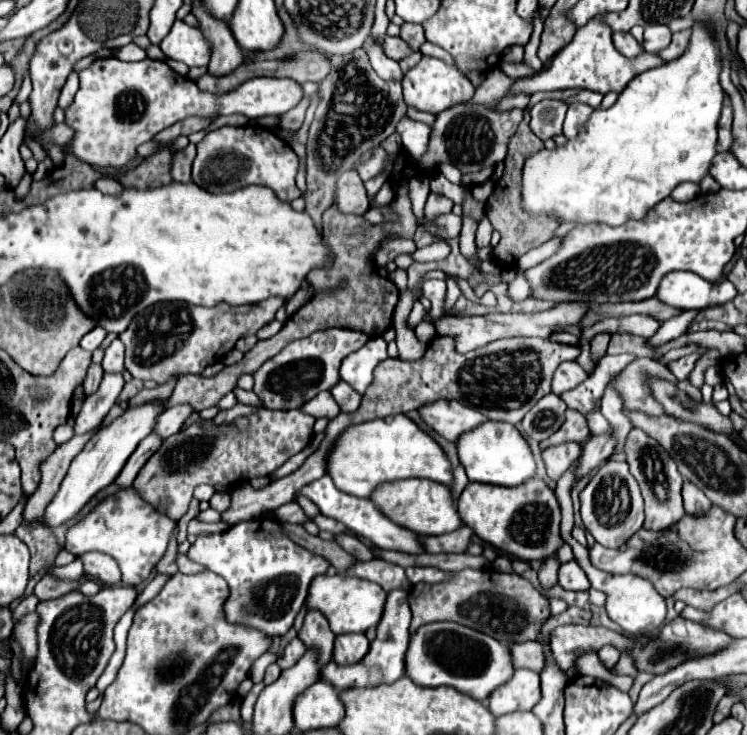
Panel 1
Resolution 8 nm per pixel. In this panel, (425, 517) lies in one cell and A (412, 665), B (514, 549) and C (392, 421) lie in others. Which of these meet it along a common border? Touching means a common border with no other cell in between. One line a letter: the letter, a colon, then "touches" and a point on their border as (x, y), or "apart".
A: apart
B: touches (458, 514)
C: touches (408, 478)

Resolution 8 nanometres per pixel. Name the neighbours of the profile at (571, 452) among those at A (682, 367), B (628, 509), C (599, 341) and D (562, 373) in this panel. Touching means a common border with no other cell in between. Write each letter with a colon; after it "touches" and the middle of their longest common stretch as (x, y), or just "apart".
A: apart
B: apart
C: apart
D: apart

